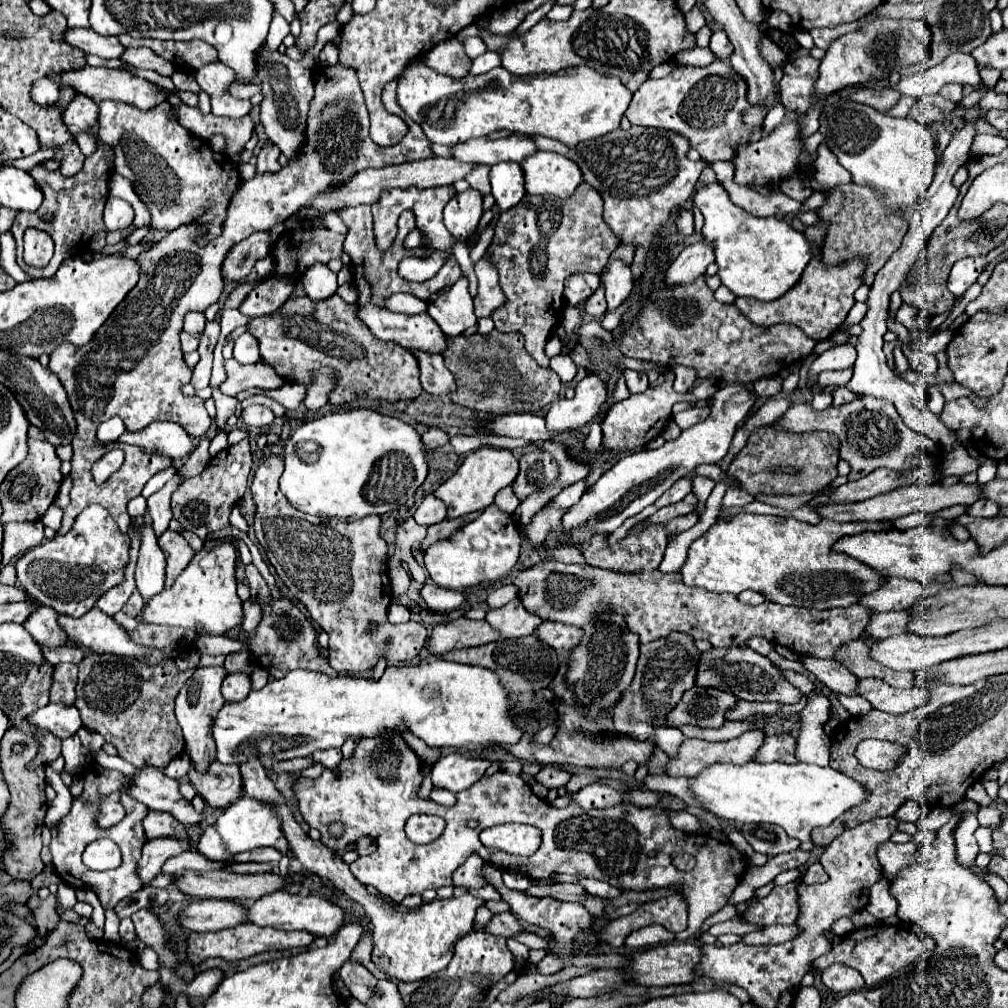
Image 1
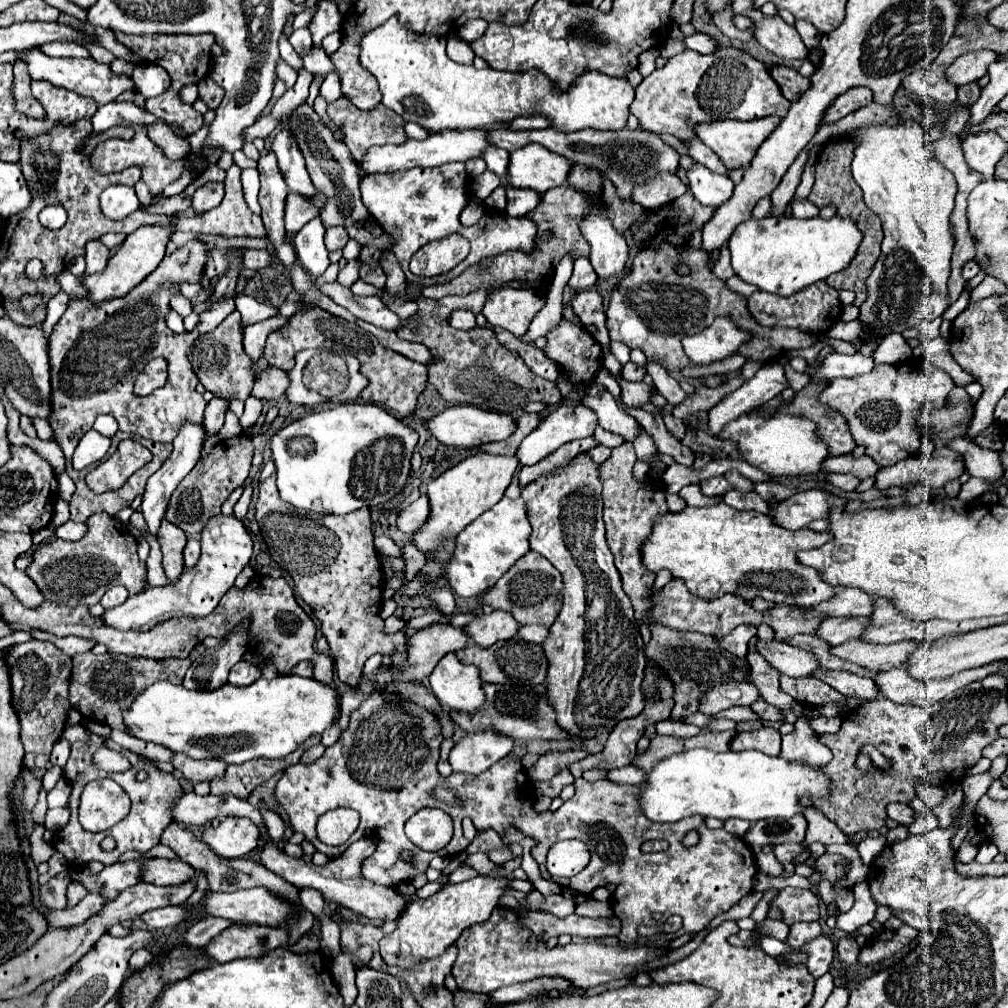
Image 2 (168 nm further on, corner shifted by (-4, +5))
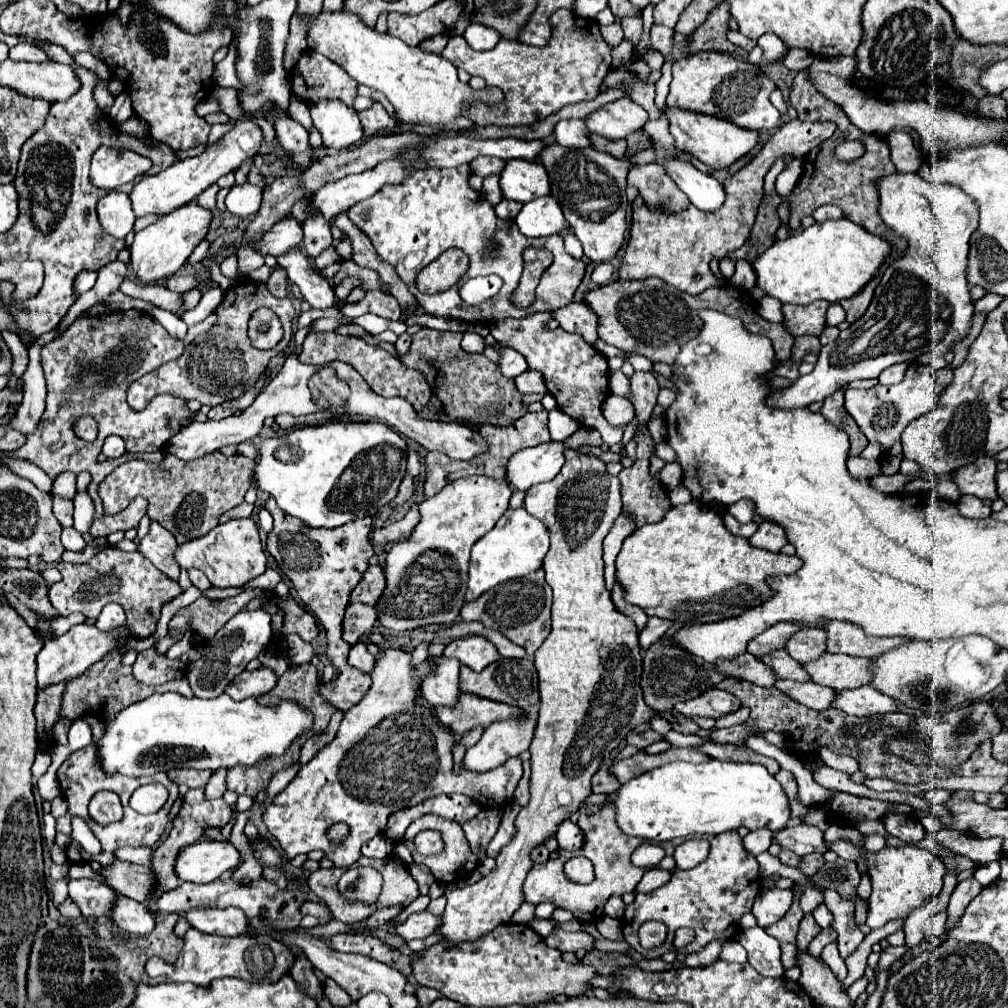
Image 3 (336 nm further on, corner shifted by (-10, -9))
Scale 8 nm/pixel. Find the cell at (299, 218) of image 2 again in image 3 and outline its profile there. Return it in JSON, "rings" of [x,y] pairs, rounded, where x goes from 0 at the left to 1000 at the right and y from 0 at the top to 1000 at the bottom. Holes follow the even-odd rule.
{"rings":[[[283,216],[283,218],[277,218],[269,228],[265,228],[259,234],[259,238],[251,240],[251,246],[261,254],[265,252],[277,254],[283,248],[297,244],[299,238],[301,238],[301,228],[297,226],[297,222],[291,216]]]}

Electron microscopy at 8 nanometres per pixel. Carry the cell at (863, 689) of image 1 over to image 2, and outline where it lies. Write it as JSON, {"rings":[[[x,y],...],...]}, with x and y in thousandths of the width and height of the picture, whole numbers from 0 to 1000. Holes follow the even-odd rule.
{"rings":[[[813,665],[807,671],[820,677],[824,683],[832,685],[840,692],[854,692],[858,696],[866,696],[866,694],[876,692],[870,687],[870,679],[866,679],[864,673],[854,673],[844,667],[824,667],[824,665]]]}

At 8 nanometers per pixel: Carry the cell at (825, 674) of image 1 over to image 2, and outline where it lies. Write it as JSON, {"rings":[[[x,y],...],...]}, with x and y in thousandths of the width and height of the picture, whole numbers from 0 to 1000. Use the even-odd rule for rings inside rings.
{"rings":[[[753,635],[751,647],[757,649],[761,657],[779,671],[799,673],[799,671],[807,671],[807,667],[814,663],[811,655],[807,657],[807,647],[797,647],[795,643],[779,639],[779,637],[771,637],[771,635],[755,637]]]}

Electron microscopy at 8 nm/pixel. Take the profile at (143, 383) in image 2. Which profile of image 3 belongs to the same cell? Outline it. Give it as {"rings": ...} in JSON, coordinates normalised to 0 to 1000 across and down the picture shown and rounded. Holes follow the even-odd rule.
{"rings":[[[241,276],[237,282],[233,282],[231,286],[227,286],[221,292],[221,298],[215,304],[213,312],[215,312],[215,319],[211,321],[211,325],[205,331],[195,333],[174,359],[166,359],[166,361],[158,363],[158,367],[144,371],[142,375],[138,375],[136,379],[132,379],[128,383],[126,399],[132,407],[142,407],[142,403],[146,403],[146,399],[156,391],[170,391],[170,393],[176,393],[182,397],[193,395],[199,401],[205,401],[209,405],[217,403],[225,397],[233,397],[243,389],[245,383],[253,381],[253,377],[265,365],[267,357],[271,353],[279,351],[285,345],[285,341],[289,339],[289,321],[293,315],[291,298],[289,296],[281,296],[281,298],[273,296],[261,280]],[[257,304],[265,304],[277,313],[283,333],[271,347],[245,349],[245,319]]]}

